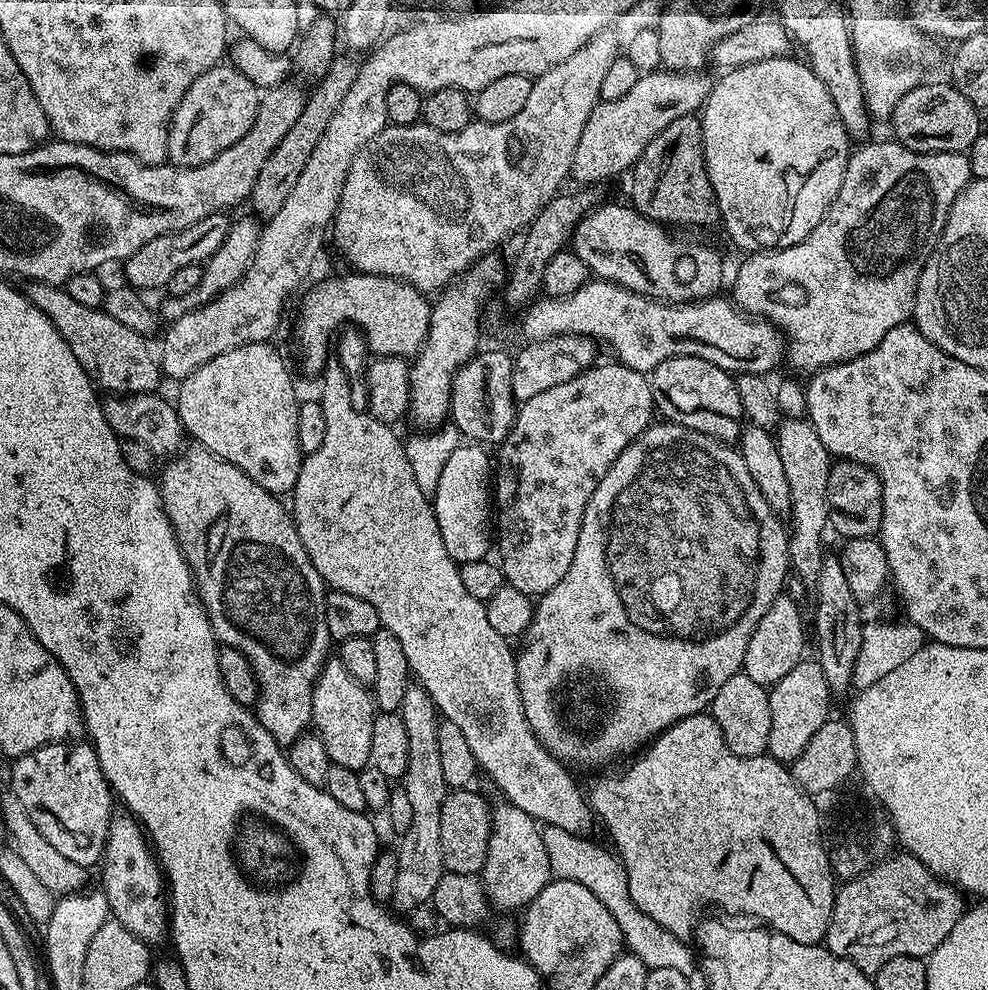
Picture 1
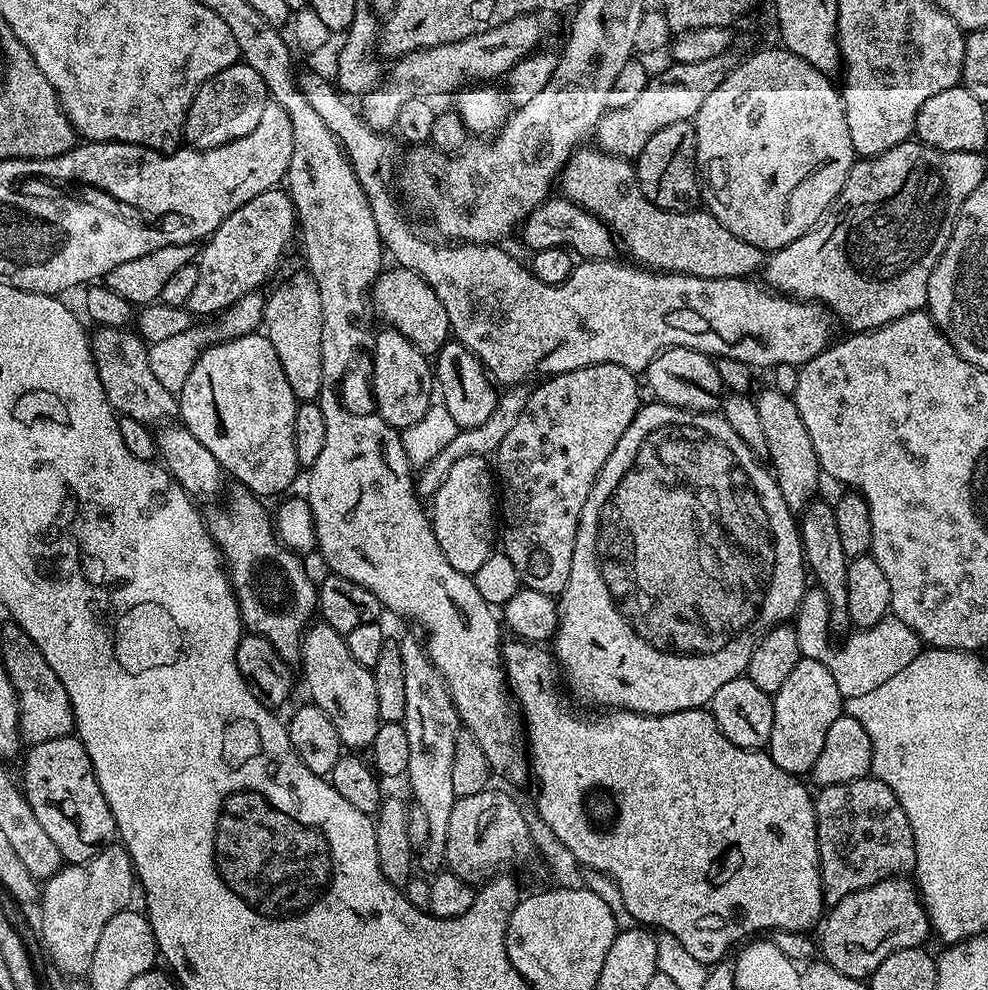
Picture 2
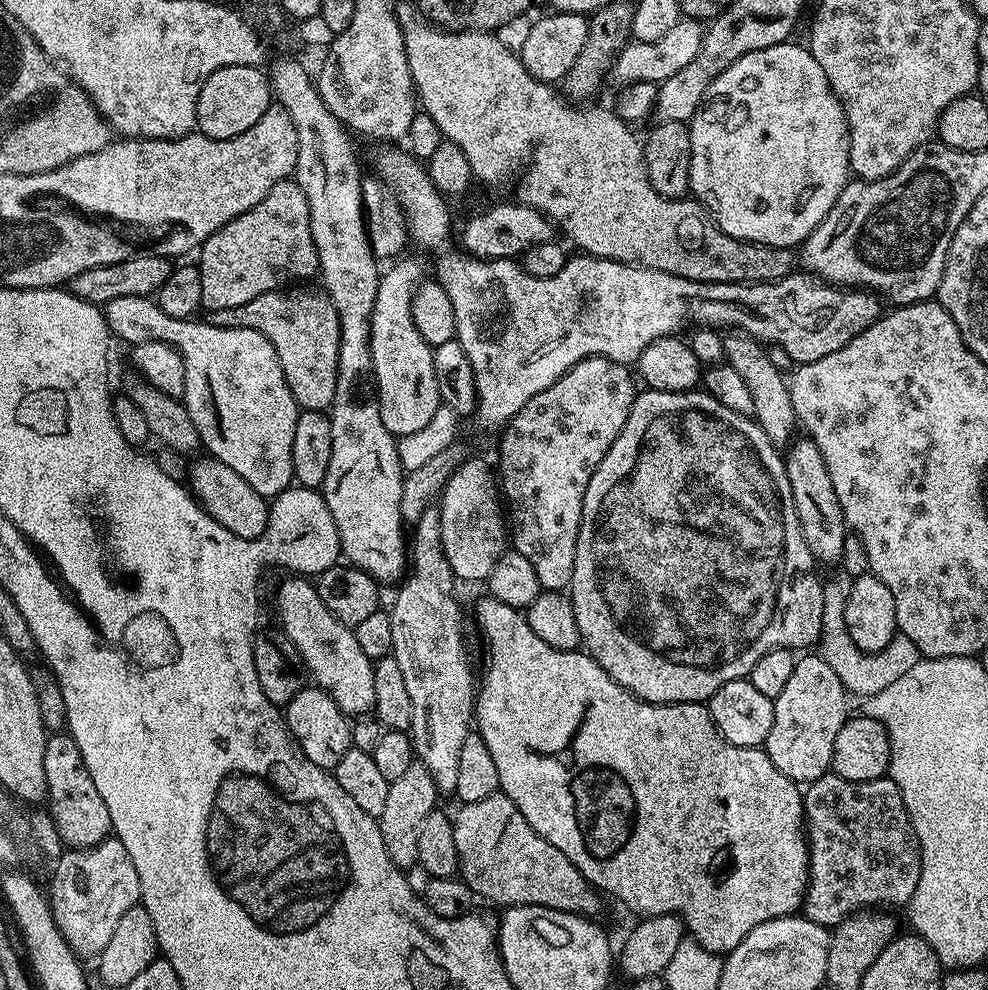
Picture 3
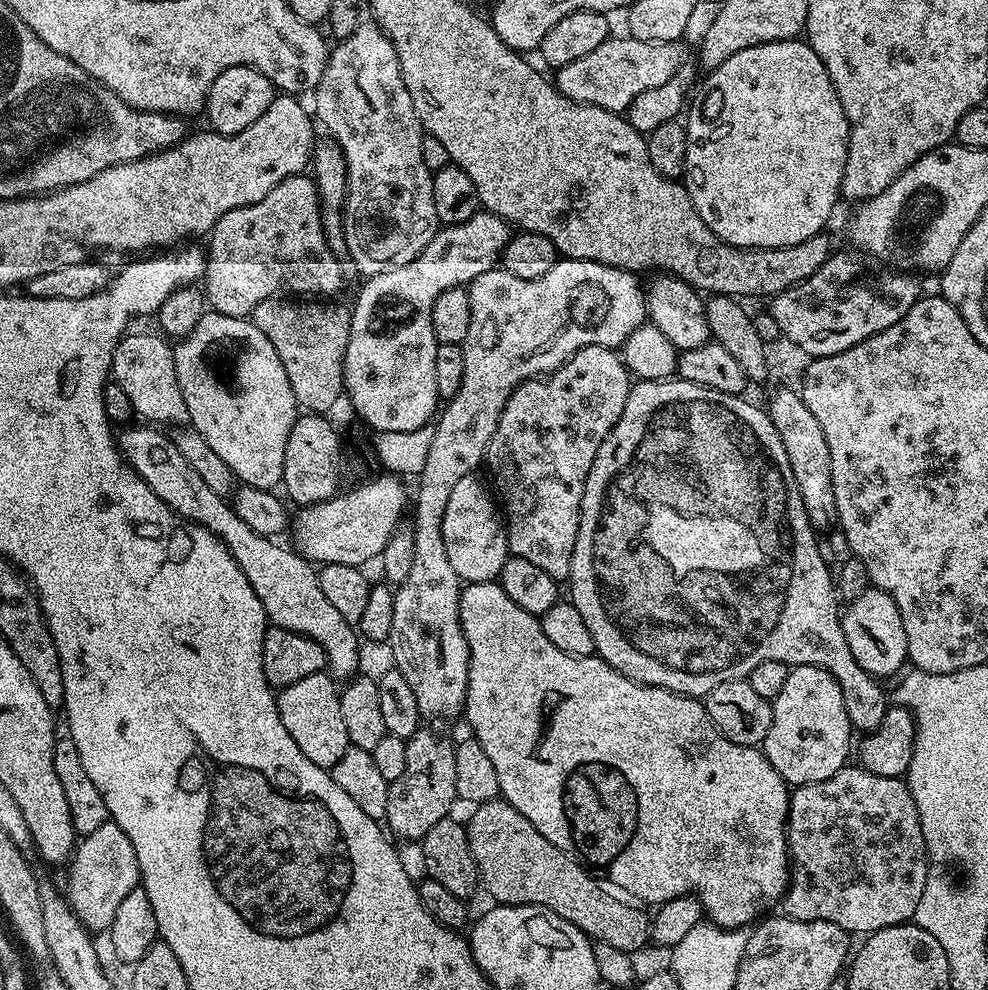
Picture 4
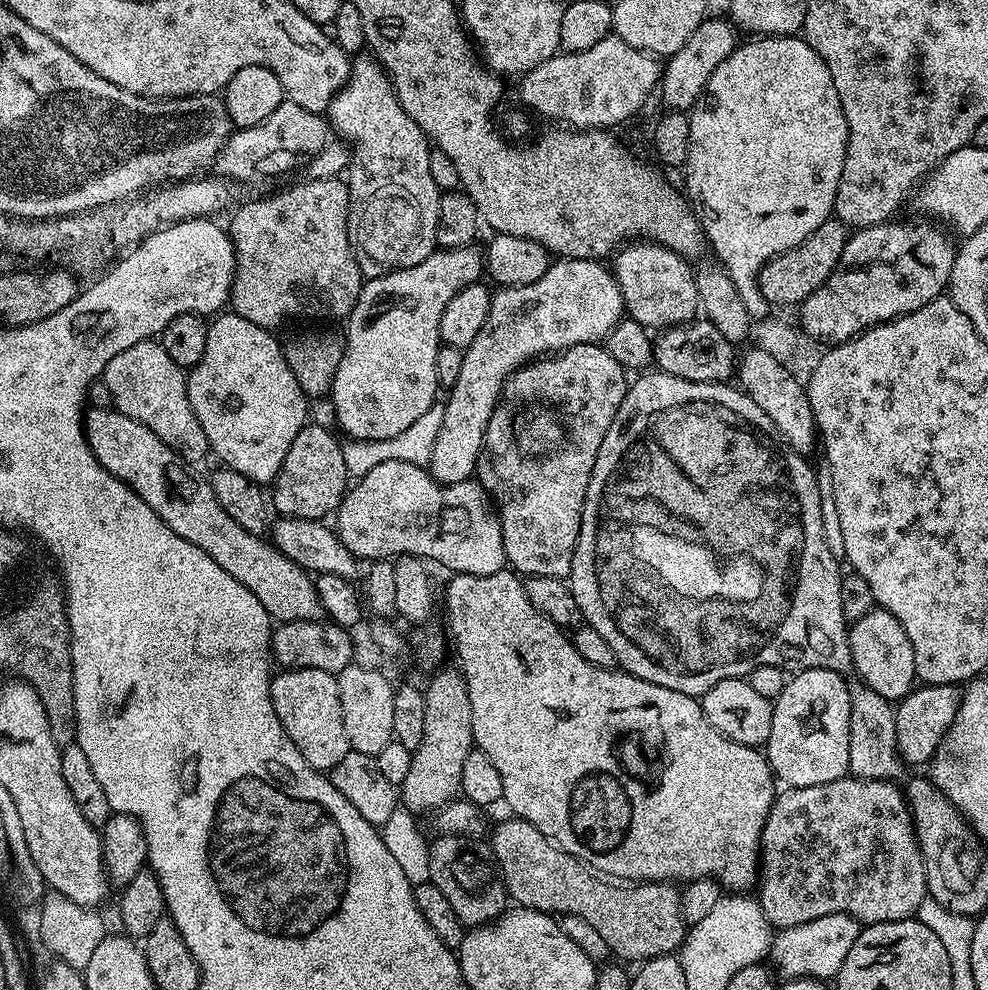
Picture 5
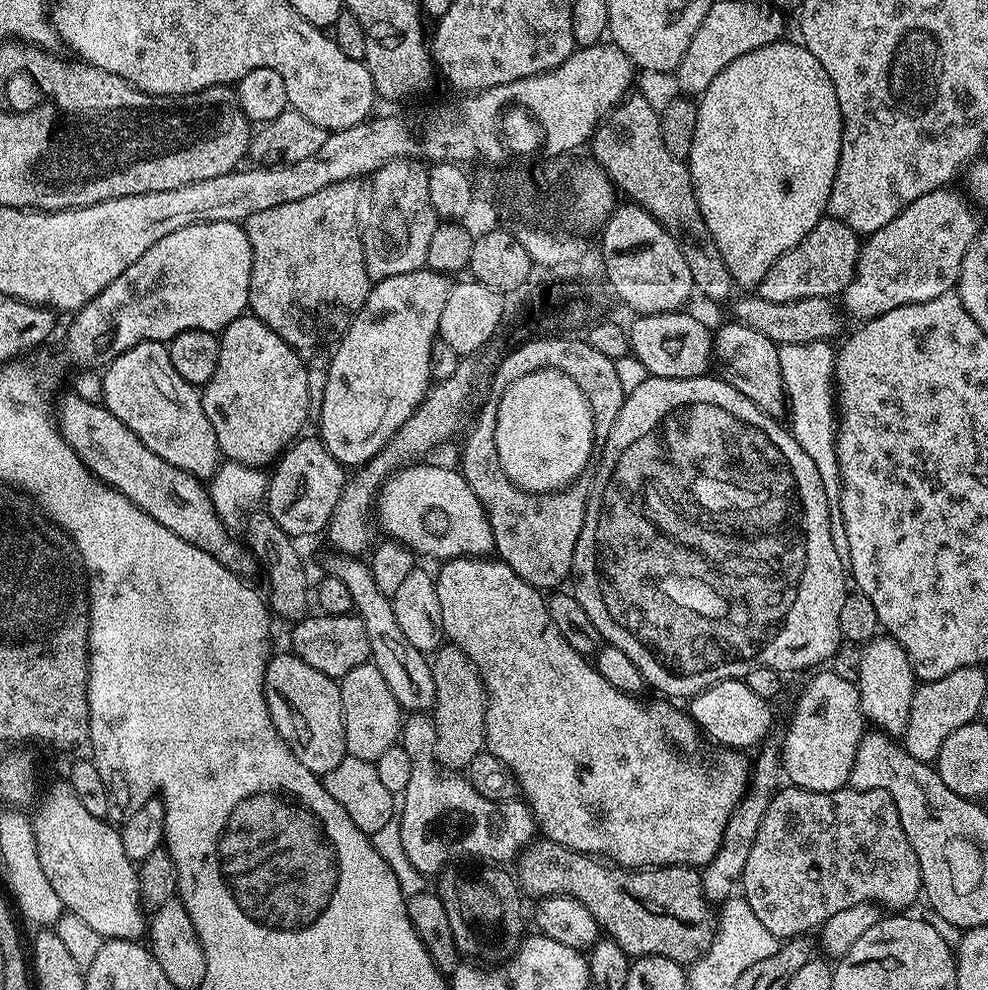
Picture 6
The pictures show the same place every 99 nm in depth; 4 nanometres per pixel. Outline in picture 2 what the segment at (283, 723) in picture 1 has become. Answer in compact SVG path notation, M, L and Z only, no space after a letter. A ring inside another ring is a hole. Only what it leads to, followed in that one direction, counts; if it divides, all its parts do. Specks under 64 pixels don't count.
M243 486L233 487L228 496L228 504L207 513L208 533L219 548L223 563L226 565L228 580L232 583L232 592L236 595L241 625L251 635L264 636L272 643L274 650L284 660L295 661L300 654L300 641L313 623L318 612L318 588L308 577L299 555L292 551L279 539L276 532L273 513L263 499L255 492Z

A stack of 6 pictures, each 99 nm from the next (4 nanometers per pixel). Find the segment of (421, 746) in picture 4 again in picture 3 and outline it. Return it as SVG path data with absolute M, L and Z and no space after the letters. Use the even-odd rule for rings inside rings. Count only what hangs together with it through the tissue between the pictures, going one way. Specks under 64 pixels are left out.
M414 762L402 778L391 781L386 794L386 807L378 817L380 825L380 840L386 842L386 854L394 866L402 870L413 868L418 862L418 830L422 830L422 824L426 822L426 816L437 811L438 793L436 783L426 770L426 766L419 762Z

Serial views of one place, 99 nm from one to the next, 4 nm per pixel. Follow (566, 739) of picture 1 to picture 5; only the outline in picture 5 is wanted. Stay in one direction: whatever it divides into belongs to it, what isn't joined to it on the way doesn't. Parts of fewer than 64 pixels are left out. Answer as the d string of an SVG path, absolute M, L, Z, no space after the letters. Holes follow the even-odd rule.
M648 370L637 376L640 377L629 383L622 406L618 406L618 414L614 414L614 422L610 422L606 438L602 438L584 499L570 577L570 587L580 607L583 623L606 638L610 650L614 650L617 665L623 671L646 682L666 686L666 690L678 690L697 698L718 682L747 677L750 670L767 664L785 670L825 668L841 674L851 673L850 624L842 612L841 561L830 554L830 546L826 546L826 538L822 534L818 473L808 465L805 457L799 456L784 441L774 422L770 422L770 418L766 418L761 408L739 387L728 382L690 382L659 370ZM863 682L852 688L850 698L850 762L848 770L859 780L899 781L906 765L896 748L896 709L893 701L874 694Z

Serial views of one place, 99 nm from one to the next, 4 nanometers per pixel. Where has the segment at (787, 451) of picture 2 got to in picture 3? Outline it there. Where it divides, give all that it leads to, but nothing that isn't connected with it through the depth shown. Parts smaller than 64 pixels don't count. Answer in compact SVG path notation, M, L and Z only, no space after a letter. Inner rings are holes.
M732 330L724 336L724 360L738 370L738 374L746 381L750 390L750 399L754 402L752 416L756 424L766 430L766 438L777 446L784 446L793 439L797 431L798 421L794 414L794 406L790 402L790 390L785 373L782 373L767 357L768 348L750 334Z

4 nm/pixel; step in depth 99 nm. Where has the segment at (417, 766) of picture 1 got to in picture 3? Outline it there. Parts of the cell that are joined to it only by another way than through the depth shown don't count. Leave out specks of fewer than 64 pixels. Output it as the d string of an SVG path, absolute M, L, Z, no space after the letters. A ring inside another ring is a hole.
M433 506L426 510L426 514L422 514L422 518L414 525L413 534L410 536L410 567L407 569L406 575L403 577L400 589L396 592L396 601L393 602L392 608L388 612L390 618L390 630L394 633L394 642L392 643L392 655L398 662L398 667L402 669L402 679L406 681L406 691L410 693L410 703L414 709L414 718L410 735L412 737L412 750L415 759L419 763L426 766L426 770L430 770L430 774L436 783L437 793L448 794L455 793L458 786L458 757L462 754L462 742L466 742L468 733L474 728L474 676L472 680L472 668L468 665L468 652L464 649L464 616L460 613L460 604L456 601L456 596L452 591L458 587L456 576L450 570L450 562L446 562L446 554L442 546L442 518L440 517L439 507Z

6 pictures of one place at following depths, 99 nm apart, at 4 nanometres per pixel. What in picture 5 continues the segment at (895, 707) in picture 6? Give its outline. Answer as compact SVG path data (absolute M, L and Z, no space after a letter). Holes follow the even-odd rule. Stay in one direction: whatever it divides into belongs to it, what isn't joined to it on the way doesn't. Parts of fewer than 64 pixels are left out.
M879 606L872 607L864 617L850 624L848 645L855 675L860 675L859 679L874 690L874 694L899 702L913 691L916 680L914 646L910 646L910 638L906 638L906 630L902 630L902 622L898 622L894 614Z

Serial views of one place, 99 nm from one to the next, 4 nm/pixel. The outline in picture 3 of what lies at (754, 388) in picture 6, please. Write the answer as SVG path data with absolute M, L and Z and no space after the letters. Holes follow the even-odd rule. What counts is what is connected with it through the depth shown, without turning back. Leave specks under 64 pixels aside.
M796 438L787 445L783 457L786 478L790 478L790 494L794 494L794 510L798 514L798 526L802 526L802 538L806 538L806 546L810 554L821 565L839 565L842 558L842 546L850 534L850 529L847 522L844 521L838 494L834 494L834 482L830 482L830 470L826 470L826 458L822 458L822 450L818 450L816 443L810 439Z

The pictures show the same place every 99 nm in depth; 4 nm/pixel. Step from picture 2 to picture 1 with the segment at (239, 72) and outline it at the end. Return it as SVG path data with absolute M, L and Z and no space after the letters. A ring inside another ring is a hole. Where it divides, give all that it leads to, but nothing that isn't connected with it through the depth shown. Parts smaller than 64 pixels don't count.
M228 62L215 64L210 70L206 70L206 74L194 78L194 86L186 90L182 102L172 114L172 125L168 127L168 160L177 168L193 168L218 158L222 150L230 150L230 146L234 146L234 142L238 142L238 138L242 138L254 126L261 95L261 89L256 88L254 82L246 78L246 74L242 74Z

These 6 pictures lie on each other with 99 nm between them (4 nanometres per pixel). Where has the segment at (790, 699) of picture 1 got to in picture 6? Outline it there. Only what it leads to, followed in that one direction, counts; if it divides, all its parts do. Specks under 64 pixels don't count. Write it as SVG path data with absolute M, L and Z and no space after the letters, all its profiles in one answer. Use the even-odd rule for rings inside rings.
M819 672L805 686L800 705L784 732L784 745L779 745L778 751L783 775L791 787L833 792L847 785L866 721L860 709L859 687L836 672Z

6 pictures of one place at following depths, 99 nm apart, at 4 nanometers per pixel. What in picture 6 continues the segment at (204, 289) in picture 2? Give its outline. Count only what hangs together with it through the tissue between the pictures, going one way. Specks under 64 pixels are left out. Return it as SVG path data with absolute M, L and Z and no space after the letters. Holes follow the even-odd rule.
M356 180L334 182L326 190L317 190L298 202L282 202L270 210L258 210L243 221L252 247L252 274L250 276L250 298L248 306L251 315L257 316L263 324L270 326L282 342L292 348L320 348L323 344L335 345L346 334L350 322L362 310L370 294L373 280L366 270L364 247L360 237L362 215L362 188Z

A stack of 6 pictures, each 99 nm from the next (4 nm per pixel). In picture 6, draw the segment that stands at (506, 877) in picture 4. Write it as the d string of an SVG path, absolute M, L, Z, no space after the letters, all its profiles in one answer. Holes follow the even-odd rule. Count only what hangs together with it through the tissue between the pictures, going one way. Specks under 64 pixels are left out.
M536 838L515 861L514 875L525 897L569 896L582 902L582 906L586 906L586 910L594 914L601 933L607 939L618 942L618 946L622 946L629 958L665 956L679 964L691 966L695 960L706 954L706 950L710 950L716 937L718 916L713 905L704 897L702 878L695 868L677 864L669 864L663 868L609 866L603 859L589 856L586 852L575 852L553 840Z

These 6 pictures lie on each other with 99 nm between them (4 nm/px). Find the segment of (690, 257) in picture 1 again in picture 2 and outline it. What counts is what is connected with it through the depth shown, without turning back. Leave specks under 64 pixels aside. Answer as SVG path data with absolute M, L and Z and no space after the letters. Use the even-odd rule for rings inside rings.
M549 198L537 206L524 219L518 236L524 239L525 246L532 252L547 248L567 248L584 260L611 260L617 255L616 248L618 252L618 244L612 232L598 217L563 198Z

